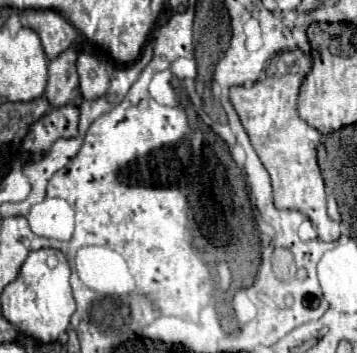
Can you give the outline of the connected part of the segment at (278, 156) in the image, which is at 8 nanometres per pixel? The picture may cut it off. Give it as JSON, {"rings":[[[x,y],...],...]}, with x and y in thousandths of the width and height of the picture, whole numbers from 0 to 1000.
{"rings":[[[849,142],[782,147],[759,164],[748,215],[737,227],[703,244],[647,249],[647,295],[664,312],[714,431],[759,499],[770,584],[782,595],[849,601],[888,646],[894,680],[933,686],[950,674],[950,635],[916,612],[910,527],[888,470],[888,414],[899,408],[899,380],[843,340],[826,306],[843,232],[871,198],[871,181],[871,153],[854,153]]]}

